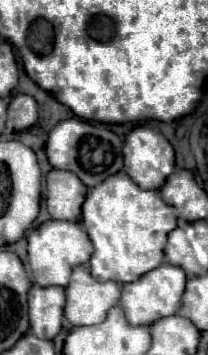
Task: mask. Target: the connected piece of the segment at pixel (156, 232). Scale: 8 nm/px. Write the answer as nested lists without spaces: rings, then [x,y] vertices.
[[[119,172],[89,190],[83,204],[83,228],[95,246],[89,260],[91,276],[97,280],[135,282],[163,262],[168,234],[177,228],[177,210],[165,204],[157,190],[141,190],[125,172]]]

